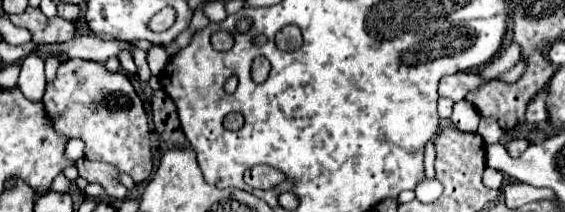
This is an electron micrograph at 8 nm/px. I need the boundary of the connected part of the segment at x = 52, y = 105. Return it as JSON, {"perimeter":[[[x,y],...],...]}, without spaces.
{"perimeter":[[[63,60],[55,80],[47,82],[43,104],[57,120],[59,132],[85,142],[85,158],[109,162],[119,172],[131,174],[137,184],[149,178],[153,168],[149,120],[141,98],[125,74],[107,72],[103,64],[93,60]]]}

